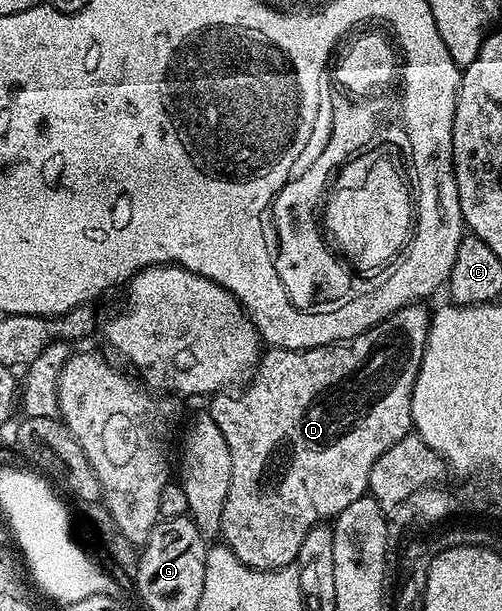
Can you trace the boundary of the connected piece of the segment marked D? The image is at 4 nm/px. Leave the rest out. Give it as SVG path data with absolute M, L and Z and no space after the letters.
M421 303L404 305L402 309L395 311L375 327L355 335L350 341L339 341L335 345L324 345L314 349L266 348L238 397L232 397L232 392L221 391L210 400L214 401L207 405L207 410L214 417L215 423L219 425L219 430L222 431L231 451L231 485L222 511L219 537L244 565L252 569L283 569L292 566L299 555L299 547L303 547L303 538L311 526L336 519L342 511L351 507L351 503L355 503L355 499L369 493L371 467L375 467L377 460L413 429L413 412L411 411L413 388L425 354L431 316L430 310L425 310L425 307Z

